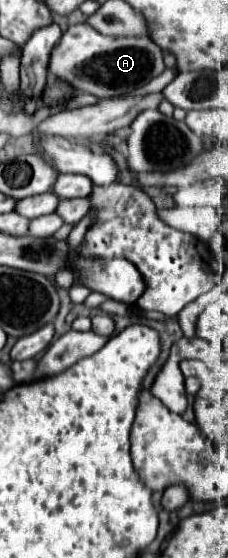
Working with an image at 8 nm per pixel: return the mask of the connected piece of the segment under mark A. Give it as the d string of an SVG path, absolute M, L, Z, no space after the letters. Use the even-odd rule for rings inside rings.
M78 23L68 27L50 55L48 71L60 79L72 83L78 91L92 93L96 97L116 97L130 89L146 85L166 69L162 49L150 37L108 37Z

